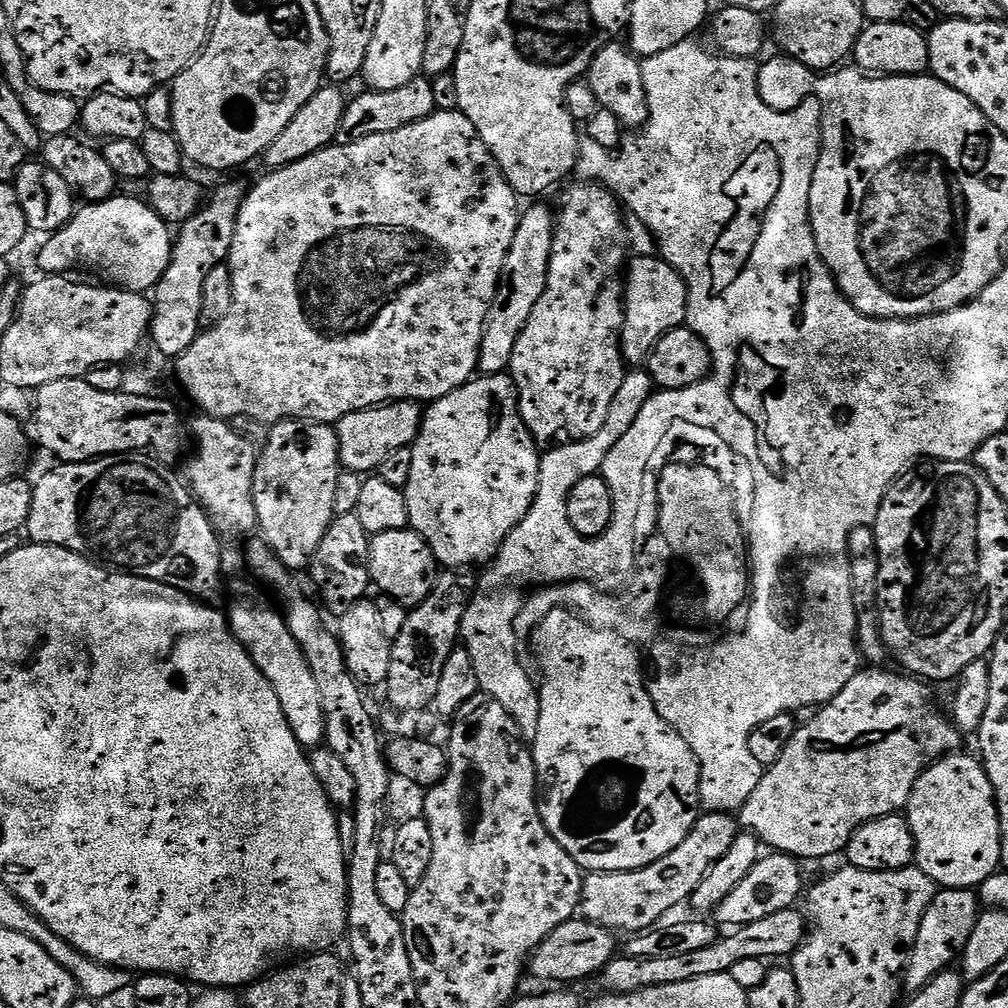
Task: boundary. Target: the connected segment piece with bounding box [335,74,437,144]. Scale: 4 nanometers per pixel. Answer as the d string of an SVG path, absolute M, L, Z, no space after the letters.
M415 76L406 86L398 90L382 90L374 92L364 90L361 96L356 96L344 105L342 122L338 122L338 134L335 143L353 144L362 138L370 138L374 134L390 134L394 130L402 130L402 126L410 126L414 122L422 122L422 118L437 111L434 106L434 86L428 76Z

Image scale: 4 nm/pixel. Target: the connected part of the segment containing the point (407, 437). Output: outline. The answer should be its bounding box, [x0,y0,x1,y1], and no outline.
[336,400,422,473]

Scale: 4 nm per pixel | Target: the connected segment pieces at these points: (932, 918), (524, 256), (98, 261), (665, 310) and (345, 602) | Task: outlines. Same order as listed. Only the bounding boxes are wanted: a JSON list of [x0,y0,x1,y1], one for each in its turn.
[[902,888,980,993],[478,202,556,376],[36,194,174,293],[622,255,688,366],[310,512,372,614]]

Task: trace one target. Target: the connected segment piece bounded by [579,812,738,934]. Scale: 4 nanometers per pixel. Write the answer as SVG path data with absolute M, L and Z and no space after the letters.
M704 812L696 819L696 825L692 827L690 834L686 834L686 838L682 842L678 842L678 846L674 846L674 850L670 850L670 854L658 858L658 862L629 872L587 873L584 876L579 906L583 919L607 928L613 934L621 934L620 932L635 934L659 925L665 919L663 916L667 912L674 911L683 900L684 903L691 901L694 890L698 890L698 882L702 882L702 878L706 878L706 874L714 866L714 862L718 862L718 858L722 858L722 854L726 854L726 850L730 850L730 846L734 846L734 838L737 835L738 820L735 815L727 812Z

